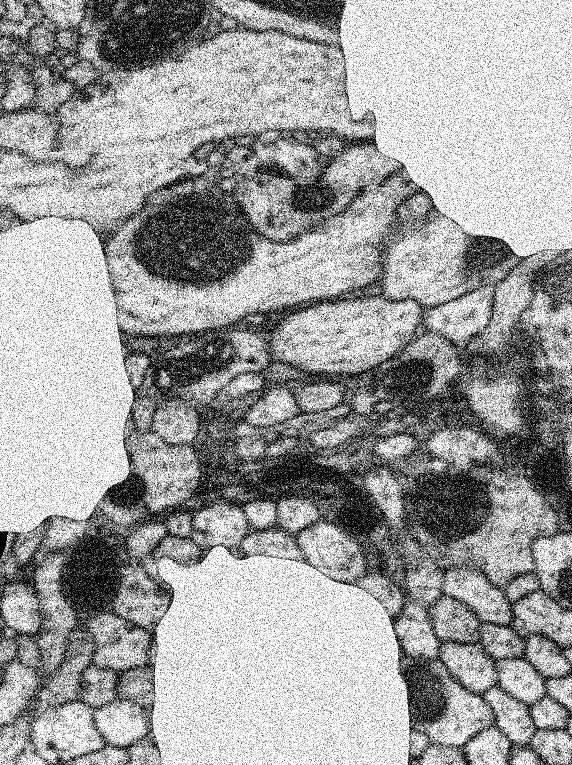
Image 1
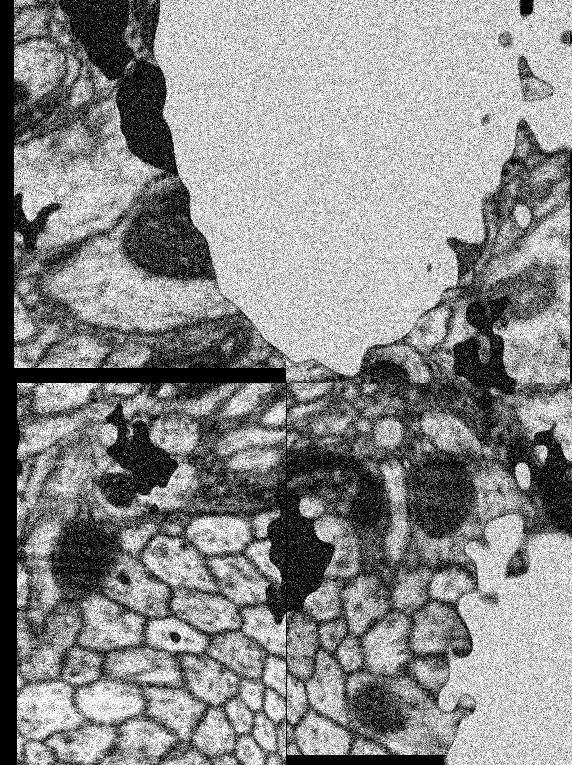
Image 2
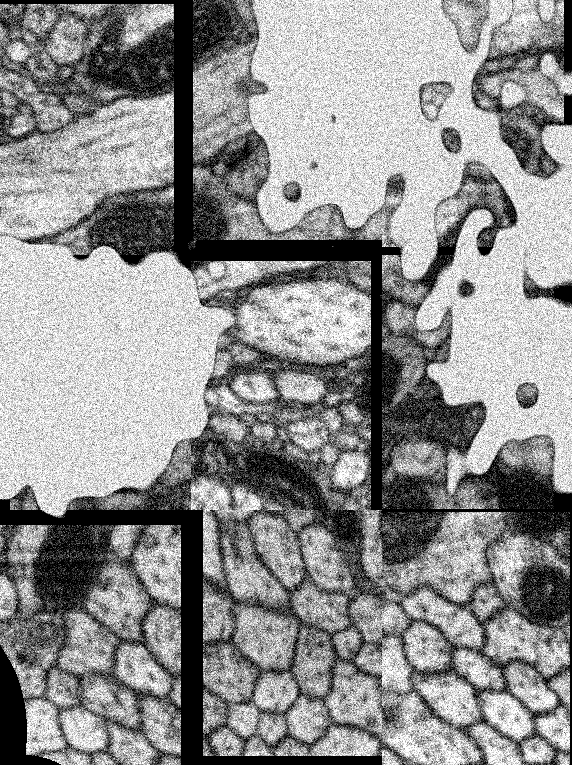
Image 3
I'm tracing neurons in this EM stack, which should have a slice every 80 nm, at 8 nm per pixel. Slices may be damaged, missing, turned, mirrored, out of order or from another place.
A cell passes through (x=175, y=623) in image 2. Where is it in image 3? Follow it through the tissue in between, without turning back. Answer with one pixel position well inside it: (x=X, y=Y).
(x=136, y=668)

